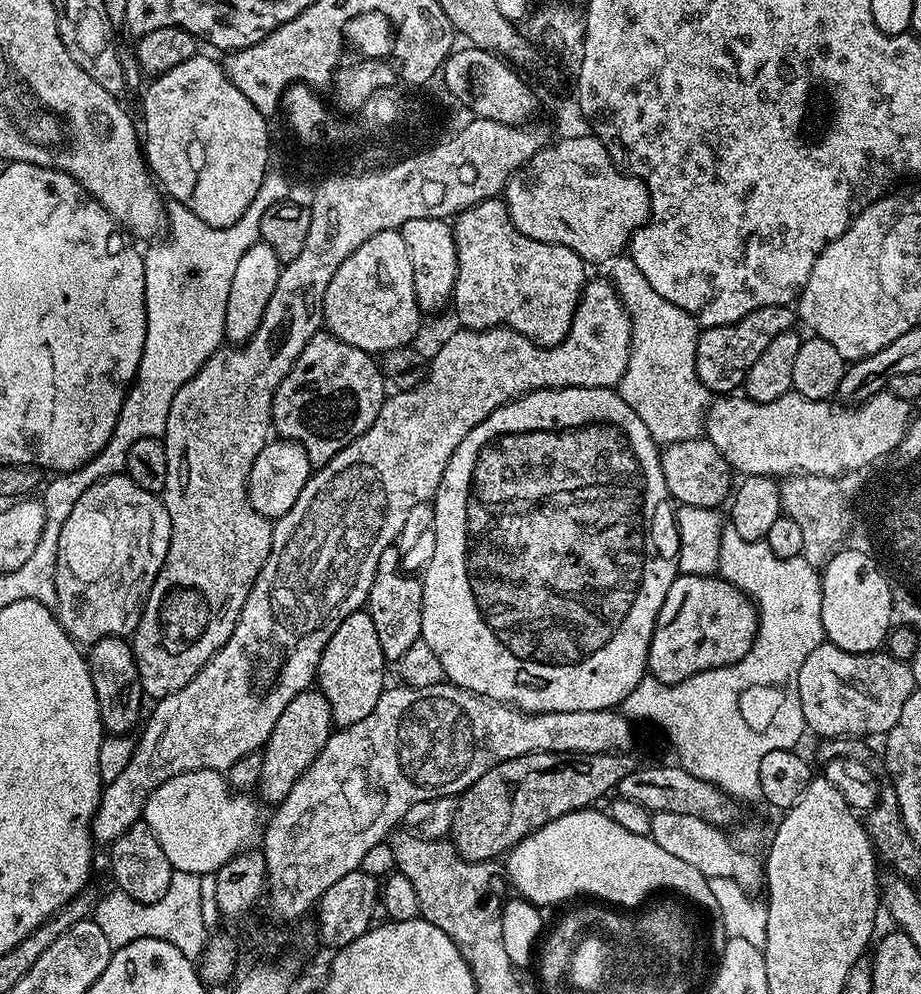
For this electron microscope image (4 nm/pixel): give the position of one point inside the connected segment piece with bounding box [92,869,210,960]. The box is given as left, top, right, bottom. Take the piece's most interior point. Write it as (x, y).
(122, 919)

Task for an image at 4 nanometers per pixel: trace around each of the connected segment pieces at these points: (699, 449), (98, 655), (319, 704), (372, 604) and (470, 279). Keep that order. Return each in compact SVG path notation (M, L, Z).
M707 438L669 444L661 452L664 453L660 456L659 471L666 478L669 497L677 505L719 509L720 503L729 499L734 488L734 470L728 465L726 458L722 458L718 446L714 446Z
M108 636L105 640L100 640L87 649L86 668L92 673L94 690L100 707L100 720L104 723L105 733L131 733L133 731L131 728L136 723L139 725L142 720L142 712L140 716L140 700L142 701L140 675L131 643L118 636Z
M319 690L300 692L278 714L278 722L274 722L274 730L262 749L262 770L258 785L259 799L270 800L272 804L279 803L290 794L294 782L309 766L318 758L318 754L326 746L326 742L332 737L334 725L330 702Z
M389 550L382 554L378 570L374 574L374 586L370 586L366 611L374 618L374 627L378 642L382 645L385 661L399 662L414 642L420 639L422 630L422 590L423 583L412 576L407 576L400 569L401 553Z
M489 198L481 204L470 206L459 213L452 224L452 233L458 254L456 285L452 291L451 303L456 304L456 316L463 327L480 332L484 328L509 328L542 348L561 344L570 334L576 307L584 292L586 275L585 261L574 250L557 244L538 242L514 226L503 199Z

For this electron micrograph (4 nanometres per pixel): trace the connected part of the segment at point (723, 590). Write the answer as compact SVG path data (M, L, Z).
M677 575L675 582L666 590L666 602L658 610L654 634L648 651L647 671L664 684L677 684L699 672L711 668L724 668L738 662L752 648L756 641L758 609L747 592L719 575L689 576Z

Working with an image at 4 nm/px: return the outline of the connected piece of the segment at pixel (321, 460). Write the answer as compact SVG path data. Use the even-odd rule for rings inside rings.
M327 330L316 332L272 395L275 435L300 444L314 466L328 464L378 418L386 399L384 384L381 365L369 353L342 342Z

